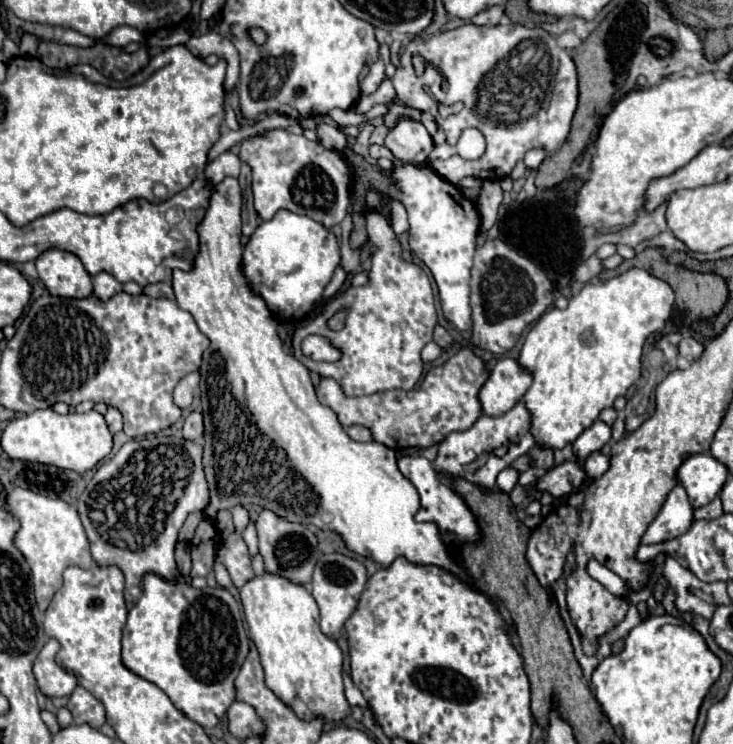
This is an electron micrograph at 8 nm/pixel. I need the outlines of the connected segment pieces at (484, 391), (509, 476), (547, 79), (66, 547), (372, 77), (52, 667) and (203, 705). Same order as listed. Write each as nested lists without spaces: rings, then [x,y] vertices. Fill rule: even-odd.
[[[500,357],[492,375],[480,389],[480,403],[486,415],[502,415],[516,405],[532,385],[532,373],[514,357]]]
[[[508,467],[508,469],[504,469],[502,473],[498,474],[496,483],[499,489],[502,491],[506,491],[506,493],[510,493],[514,487],[516,487],[516,483],[518,483],[518,471],[514,469],[514,467]]]
[[[468,23],[428,39],[416,37],[404,47],[392,83],[404,105],[434,115],[450,145],[456,145],[464,127],[480,127],[484,131],[488,151],[478,161],[452,155],[446,161],[432,163],[436,173],[452,185],[458,185],[464,177],[504,177],[512,171],[516,161],[534,147],[544,147],[548,153],[558,151],[570,133],[578,105],[576,65],[566,49],[544,29],[528,29],[516,23],[494,27]],[[412,55],[420,55],[428,63],[422,77],[414,75]],[[424,87],[428,87],[432,95],[428,95]],[[432,97],[436,103],[462,101],[464,109],[448,119],[438,119],[438,105],[432,105]]]
[[[14,487],[8,493],[6,505],[8,505],[8,511],[20,521],[20,529],[14,535],[14,545],[16,549],[20,549],[20,553],[30,565],[36,603],[40,611],[46,611],[54,593],[62,585],[62,573],[66,567],[78,565],[82,569],[90,569],[94,565],[78,511],[62,499],[52,499],[22,487]]]
[[[376,61],[376,63],[370,67],[370,71],[368,71],[368,75],[364,77],[364,81],[360,83],[362,95],[372,95],[372,93],[380,87],[382,81],[384,81],[384,63],[382,63],[382,61]]]
[[[48,639],[48,643],[38,653],[38,659],[34,663],[34,675],[36,675],[38,687],[48,697],[66,697],[78,685],[76,675],[62,669],[56,663],[58,649],[60,649],[60,643],[56,639]]]
[[[160,575],[144,577],[144,593],[128,613],[122,637],[122,661],[136,675],[158,685],[172,703],[198,725],[216,727],[234,703],[234,679],[248,655],[248,637],[236,599],[224,587],[194,589],[186,581],[166,581]]]

